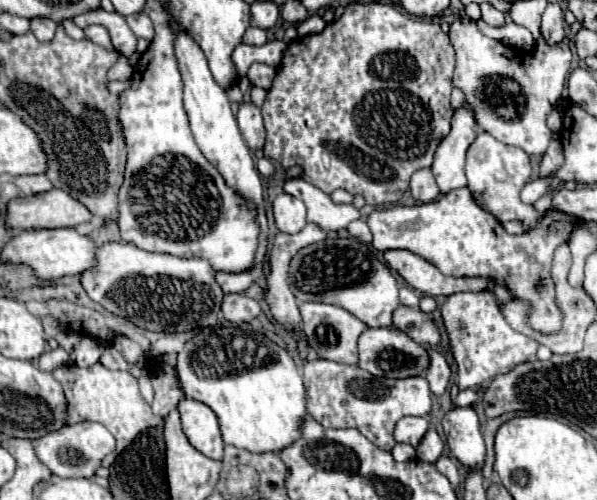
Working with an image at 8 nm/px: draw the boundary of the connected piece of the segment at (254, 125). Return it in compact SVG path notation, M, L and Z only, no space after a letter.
M239 104L239 112L237 112L237 122L239 122L239 130L243 140L247 142L247 146L251 150L261 150L265 144L265 128L263 128L263 118L261 118L261 110L257 106L249 104Z

